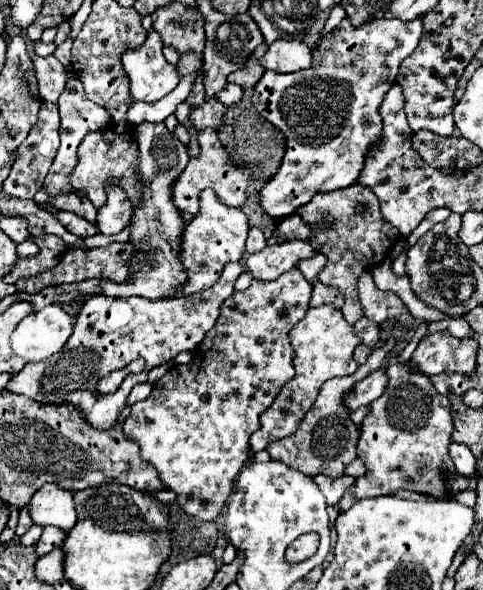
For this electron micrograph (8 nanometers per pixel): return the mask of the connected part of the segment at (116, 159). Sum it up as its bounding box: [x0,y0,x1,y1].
[69,128,145,208]

